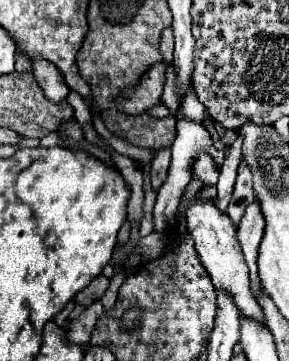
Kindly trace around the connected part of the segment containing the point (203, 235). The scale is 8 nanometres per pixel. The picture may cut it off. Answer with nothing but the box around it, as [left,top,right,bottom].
[183,199,263,321]

